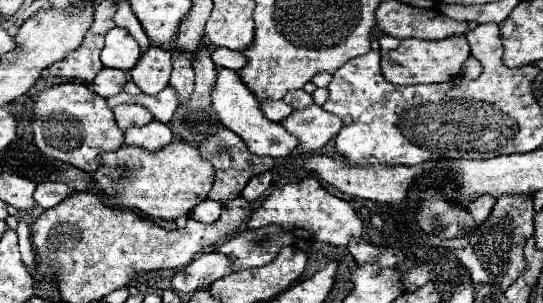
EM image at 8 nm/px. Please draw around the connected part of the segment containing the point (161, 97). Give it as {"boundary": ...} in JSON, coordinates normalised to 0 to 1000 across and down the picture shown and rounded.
{"boundary":[[[313,284],[287,317],[269,317],[269,310],[239,317],[232,304],[221,304],[214,323],[199,323],[195,337],[203,356],[210,356],[214,343],[228,343],[228,337],[232,343],[239,343],[239,337],[258,343],[284,383],[284,396],[302,403],[302,409],[309,409],[317,396],[317,376],[324,370],[324,304]]]}

